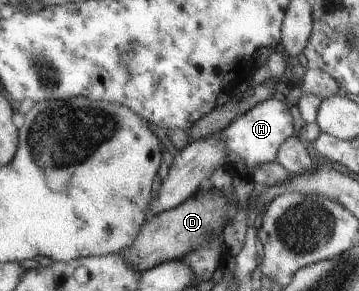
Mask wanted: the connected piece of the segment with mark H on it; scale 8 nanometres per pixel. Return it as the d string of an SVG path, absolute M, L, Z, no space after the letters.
M271 98L257 102L251 106L247 112L239 114L233 118L229 124L219 132L225 144L225 169L234 171L236 161L241 160L246 168L246 178L251 181L254 168L273 162L279 146L293 135L293 120L289 108L280 102Z

